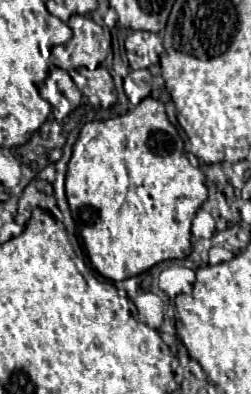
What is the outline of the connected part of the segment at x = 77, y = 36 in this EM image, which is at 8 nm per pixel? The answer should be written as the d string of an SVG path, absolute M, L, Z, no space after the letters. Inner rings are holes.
M70 16L68 26L74 36L62 48L52 48L51 61L61 69L88 68L95 70L105 60L107 53L100 46L102 28L90 16Z

